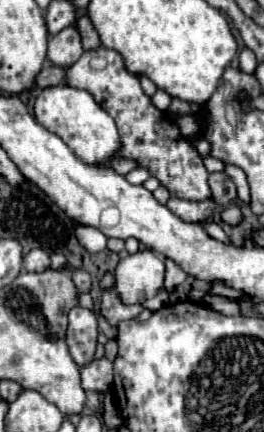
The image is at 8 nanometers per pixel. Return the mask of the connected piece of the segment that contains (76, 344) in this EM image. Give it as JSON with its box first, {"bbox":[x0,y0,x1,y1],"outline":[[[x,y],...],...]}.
{"bbox":[67,305,97,365],"outline":[[[75,305],[69,311],[69,329],[67,329],[67,345],[71,357],[77,365],[87,365],[93,361],[93,353],[97,347],[97,317],[91,309]]]}

